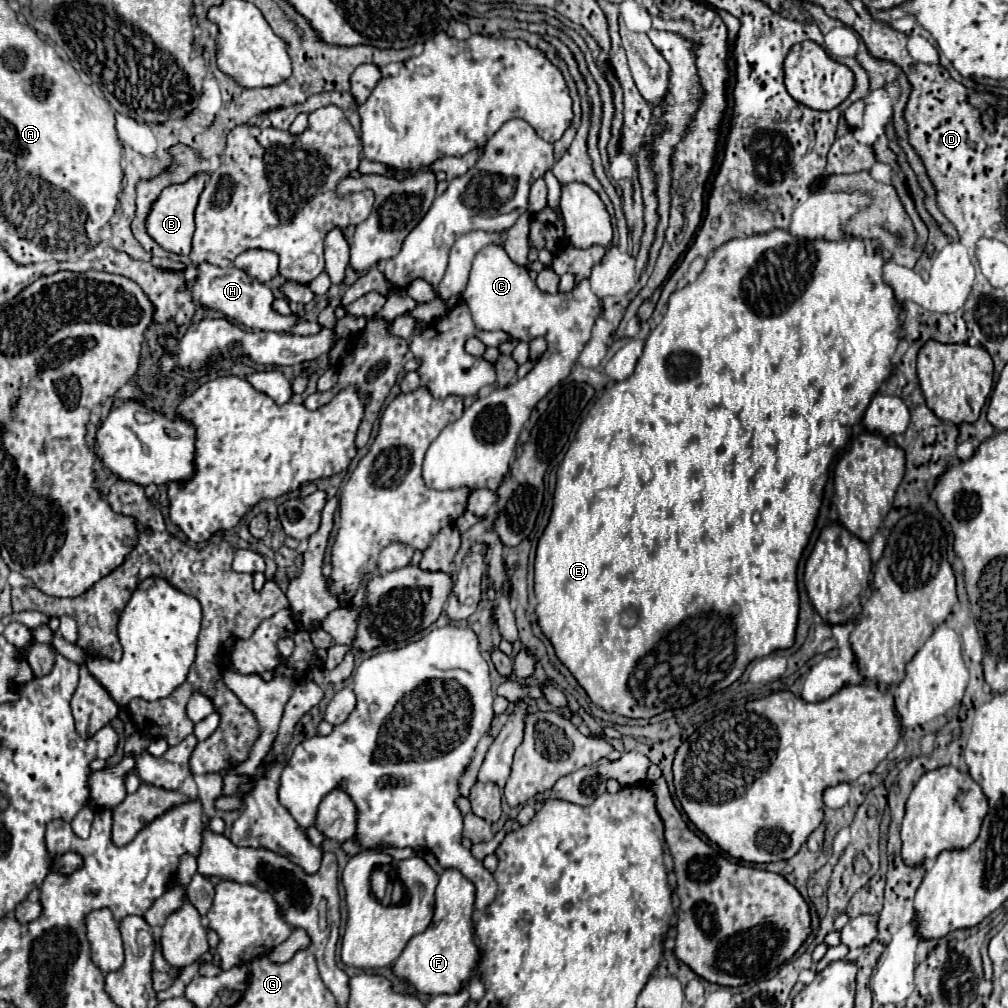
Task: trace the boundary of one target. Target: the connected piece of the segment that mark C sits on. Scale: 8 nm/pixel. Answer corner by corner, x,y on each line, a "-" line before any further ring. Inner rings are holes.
490,244
482,248
470,270
470,280
462,292
462,300
472,310
474,324
480,330
502,330
516,340
530,342
542,336
548,342
548,350
540,362
522,378
514,380
506,388
494,388
488,396
478,398
460,420
448,424
442,434
430,444
424,458
424,482
434,490
448,490
470,486
496,490
504,476
510,472
510,462
524,424
528,422
536,404
562,382
586,342
590,340
594,322
602,316
602,302
588,288
588,280
580,280
570,292
548,294
538,290
536,282
528,276
526,266
514,264
502,246

